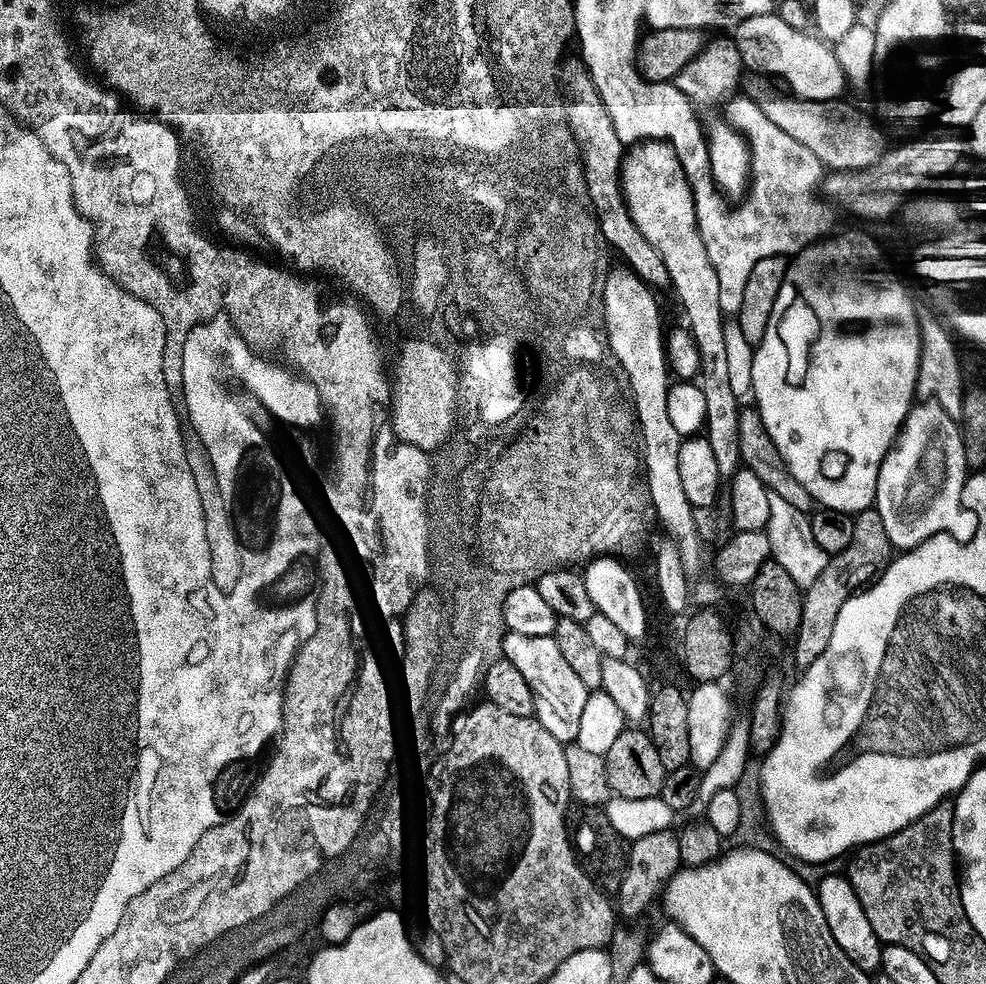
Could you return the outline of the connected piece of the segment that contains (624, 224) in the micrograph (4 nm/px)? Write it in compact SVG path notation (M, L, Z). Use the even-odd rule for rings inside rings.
M565 59L558 72L558 80L562 85L568 109L568 125L574 134L574 142L580 151L581 164L584 167L586 186L589 187L590 198L593 199L598 226L609 249L625 260L623 262L638 278L644 280L652 290L669 287L666 262L646 242L642 230L630 216L628 203L624 197L624 185L620 182L620 168L624 165L626 145L618 138L614 130L614 122L610 122L610 114L602 102L600 92L594 86L592 75L584 66L583 59Z

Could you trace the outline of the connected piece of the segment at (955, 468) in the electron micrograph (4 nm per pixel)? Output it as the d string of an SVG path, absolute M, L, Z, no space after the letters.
M932 400L913 403L896 435L896 443L878 470L874 507L886 526L893 549L911 550L940 532L948 532L962 516L968 454L957 421Z

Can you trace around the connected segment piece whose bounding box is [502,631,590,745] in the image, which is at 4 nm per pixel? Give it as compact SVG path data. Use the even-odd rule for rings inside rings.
M505 631L502 656L514 666L518 666L522 678L526 678L526 686L530 686L536 700L535 719L539 720L542 726L546 726L546 730L550 730L550 734L554 734L554 738L558 738L561 744L573 743L590 690L582 686L582 678L574 674L574 666L566 663L555 638Z

